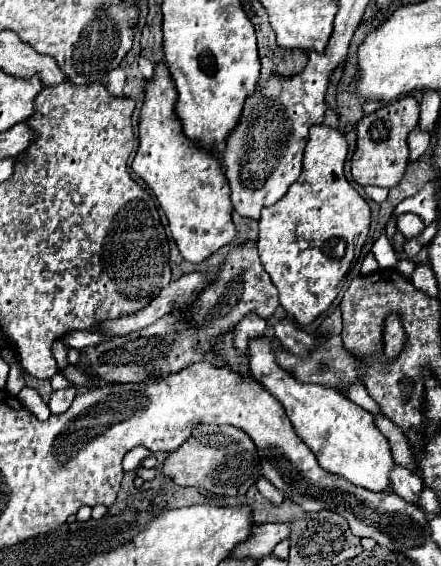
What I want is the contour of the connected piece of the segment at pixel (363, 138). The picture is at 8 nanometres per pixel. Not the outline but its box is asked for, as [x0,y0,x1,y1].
[352,95,420,189]

